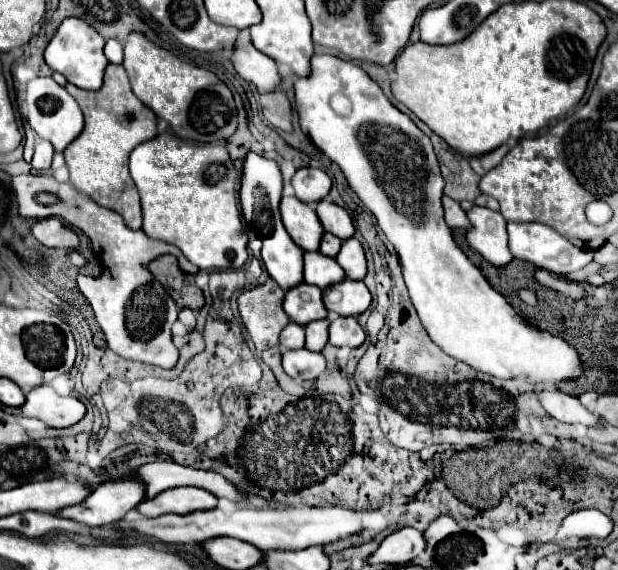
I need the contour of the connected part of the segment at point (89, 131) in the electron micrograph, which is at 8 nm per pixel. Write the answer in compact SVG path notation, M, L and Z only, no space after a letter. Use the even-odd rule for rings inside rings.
M108 64L100 90L82 90L74 84L66 84L66 90L76 98L84 114L82 134L64 150L66 166L70 170L70 182L82 194L90 196L96 204L118 212L130 228L138 230L142 226L140 196L128 172L128 156L138 144L158 134L156 116L134 96L126 78L126 70L118 64Z

